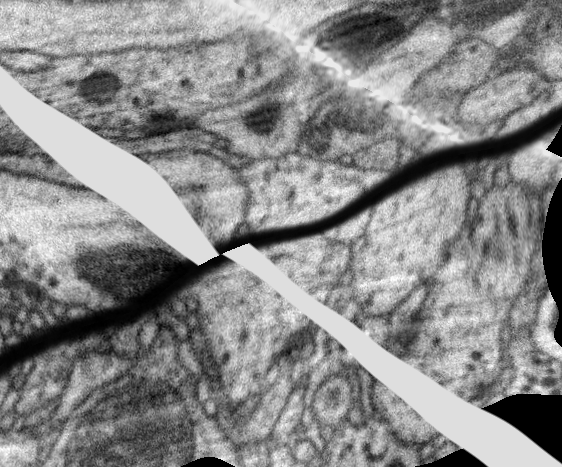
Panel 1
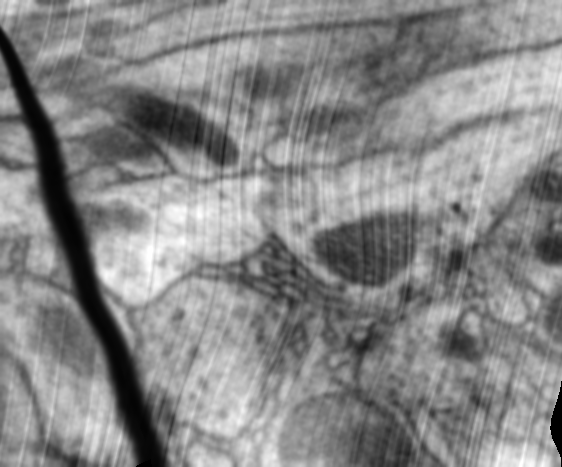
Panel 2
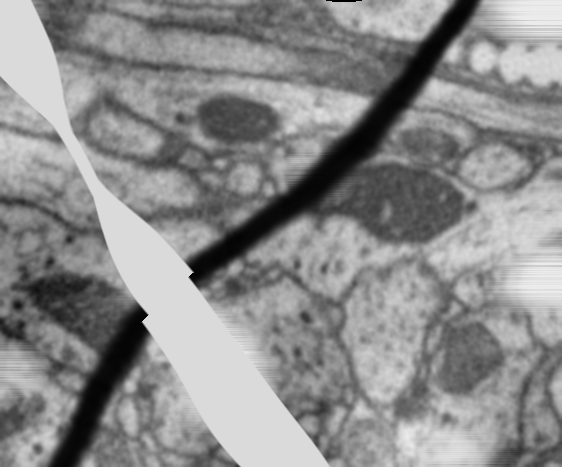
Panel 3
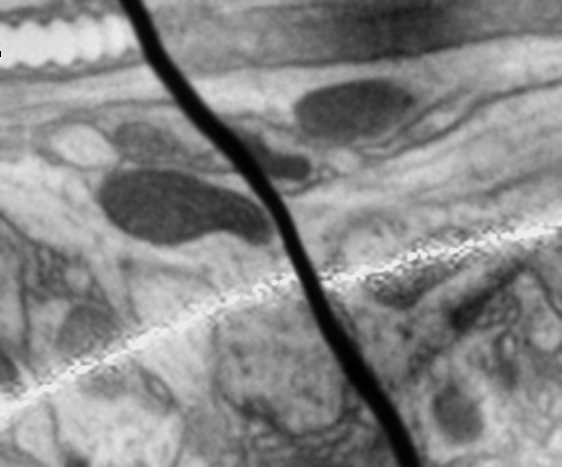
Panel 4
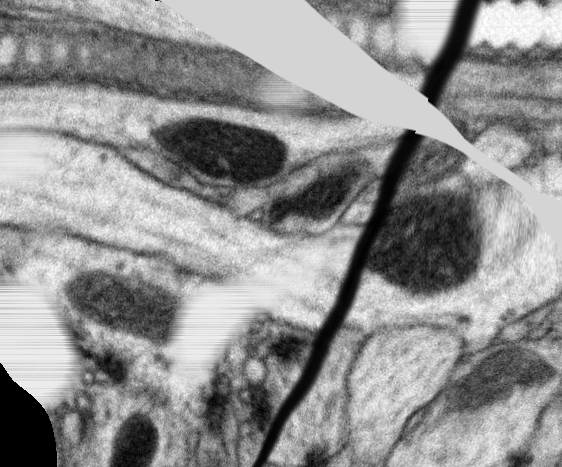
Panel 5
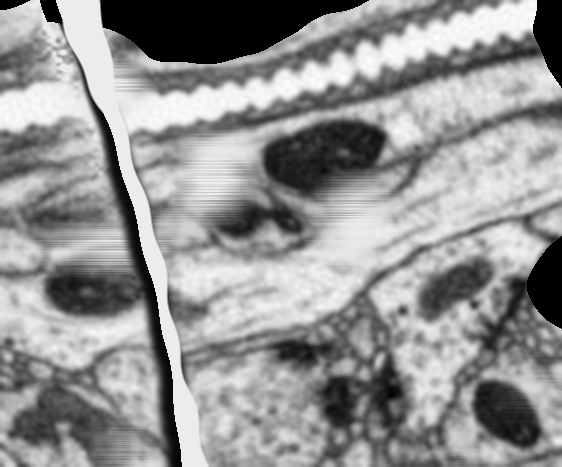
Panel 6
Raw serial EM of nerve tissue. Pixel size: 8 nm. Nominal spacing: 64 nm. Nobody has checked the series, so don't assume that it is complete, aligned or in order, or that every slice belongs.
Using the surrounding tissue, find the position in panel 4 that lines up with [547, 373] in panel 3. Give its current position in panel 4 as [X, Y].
[32, 363]

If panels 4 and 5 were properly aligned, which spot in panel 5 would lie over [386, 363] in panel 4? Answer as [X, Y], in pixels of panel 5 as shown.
[189, 386]

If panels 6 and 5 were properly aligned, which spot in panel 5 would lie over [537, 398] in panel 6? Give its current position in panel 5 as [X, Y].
[103, 445]

